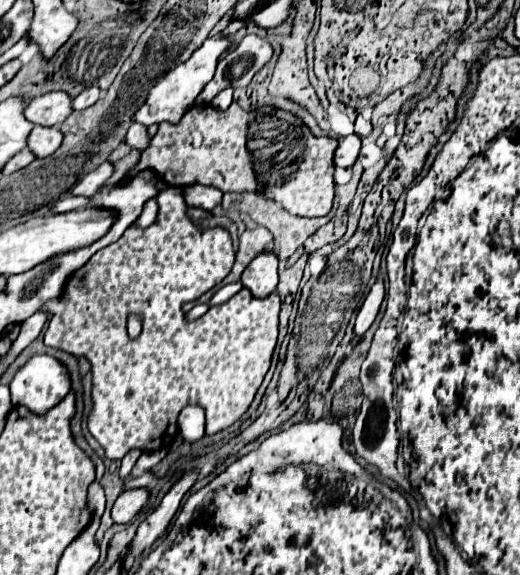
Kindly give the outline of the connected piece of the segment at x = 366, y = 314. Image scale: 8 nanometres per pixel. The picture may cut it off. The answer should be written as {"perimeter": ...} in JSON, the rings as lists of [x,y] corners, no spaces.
{"perimeter":[[[379,279],[379,281],[371,287],[365,303],[361,305],[361,309],[359,309],[359,313],[357,313],[355,335],[363,335],[363,333],[371,327],[371,323],[375,321],[375,317],[377,317],[377,313],[379,313],[379,307],[381,307],[383,297],[385,297],[385,289],[383,289],[383,281]]]}

